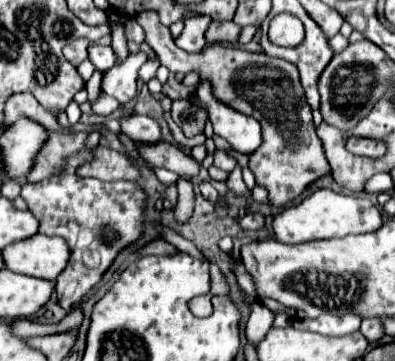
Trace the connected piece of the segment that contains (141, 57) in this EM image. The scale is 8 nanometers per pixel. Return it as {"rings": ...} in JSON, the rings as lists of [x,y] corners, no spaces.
{"rings":[[[144,51],[132,53],[122,65],[116,65],[108,71],[104,71],[104,79],[102,79],[102,89],[116,97],[120,101],[120,105],[124,105],[126,101],[130,101],[136,95],[136,75],[138,69],[146,63],[148,55]]]}

